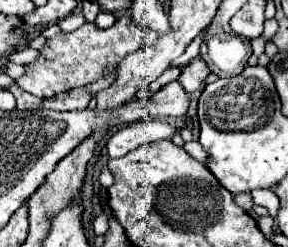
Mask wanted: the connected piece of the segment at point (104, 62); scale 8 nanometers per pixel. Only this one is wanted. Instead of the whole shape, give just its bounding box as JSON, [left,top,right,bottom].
[18,16,158,98]

